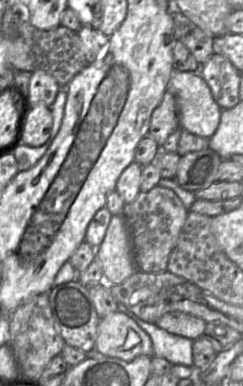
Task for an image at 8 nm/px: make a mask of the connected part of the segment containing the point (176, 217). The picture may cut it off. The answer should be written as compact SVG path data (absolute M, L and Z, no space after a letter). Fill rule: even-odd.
M159 185L149 191L141 191L132 203L124 205L122 216L128 230L134 262L139 271L167 271L170 253L177 243L188 212L173 190Z

